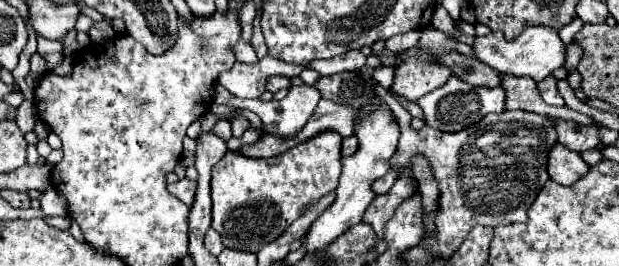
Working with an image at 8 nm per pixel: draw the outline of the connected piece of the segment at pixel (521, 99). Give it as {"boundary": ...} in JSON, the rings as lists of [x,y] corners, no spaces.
{"boundary":[[[503,75],[503,89],[505,89],[505,109],[521,109],[521,111],[533,111],[539,115],[551,115],[553,119],[565,119],[565,121],[575,121],[581,125],[593,123],[591,117],[577,113],[569,107],[551,107],[547,105],[533,79],[529,77],[513,77],[513,75]]]}

